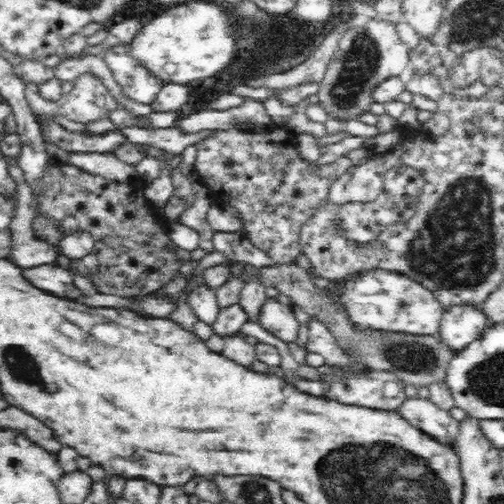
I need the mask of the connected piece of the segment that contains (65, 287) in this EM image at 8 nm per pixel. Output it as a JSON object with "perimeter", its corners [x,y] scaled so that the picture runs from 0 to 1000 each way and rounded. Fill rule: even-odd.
{"perimeter":[[[81,526],[42,534],[42,548],[63,567],[109,587],[157,593],[155,575],[147,569],[145,548],[115,526]]]}

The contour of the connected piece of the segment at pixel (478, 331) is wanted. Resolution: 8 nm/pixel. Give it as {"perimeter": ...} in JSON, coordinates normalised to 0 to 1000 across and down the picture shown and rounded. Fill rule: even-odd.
{"perimeter":[[[901,603],[887,611],[873,643],[873,669],[899,694],[921,692],[958,665],[972,647],[958,611],[937,603]]]}

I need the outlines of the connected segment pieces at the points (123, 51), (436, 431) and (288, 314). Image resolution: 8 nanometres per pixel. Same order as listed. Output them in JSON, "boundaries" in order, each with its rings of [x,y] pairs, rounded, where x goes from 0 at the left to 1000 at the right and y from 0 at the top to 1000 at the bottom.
{"boundaries":[[[[262,79],[258,87],[218,91],[200,109],[230,167],[270,202],[296,206],[306,187],[325,171],[327,163],[268,113]]],[[[813,790],[804,794],[788,817],[794,817],[817,845],[865,869],[873,881],[907,885],[915,835],[897,829],[887,812],[873,810],[851,792]]],[[[528,591],[508,635],[516,647],[563,681],[585,679],[595,641],[585,633],[579,605],[556,603],[548,591]]]]}

